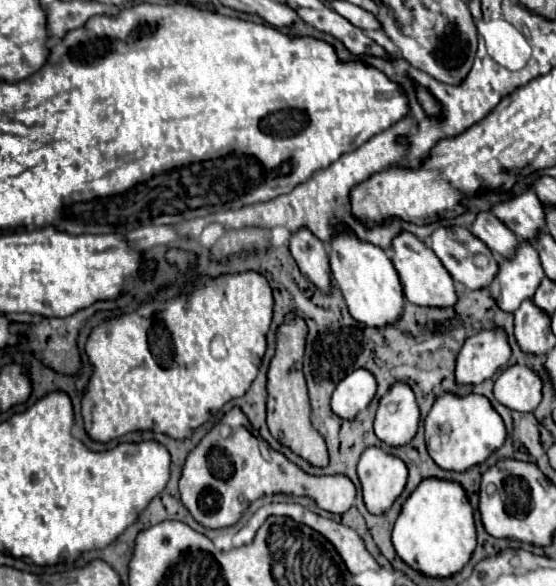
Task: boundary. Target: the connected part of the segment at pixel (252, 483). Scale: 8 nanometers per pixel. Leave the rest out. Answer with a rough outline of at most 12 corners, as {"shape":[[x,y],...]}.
{"shape":[[227,413],[187,455],[179,493],[205,527],[255,499],[307,495],[345,513],[355,485],[309,475]]}

